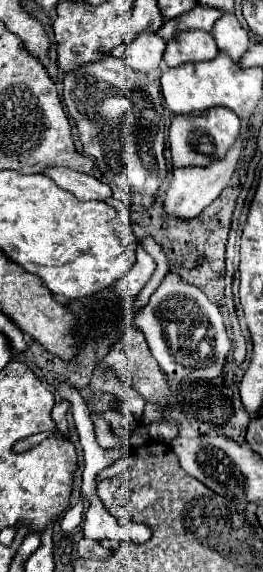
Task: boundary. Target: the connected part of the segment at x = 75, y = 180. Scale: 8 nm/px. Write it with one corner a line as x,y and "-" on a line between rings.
52,167
52,169
46,169
44,173
50,179
54,179
58,187
74,193
80,201
88,201
88,199
106,201
108,197
114,195
106,183
102,183
86,173
78,173
78,171
66,169
66,167

